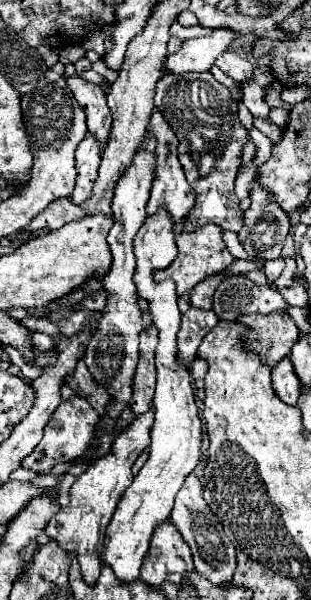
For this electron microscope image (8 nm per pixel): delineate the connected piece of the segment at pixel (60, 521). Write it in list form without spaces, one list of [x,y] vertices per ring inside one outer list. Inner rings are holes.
[[[151,406],[151,410],[145,414],[137,414],[133,418],[133,422],[115,436],[115,440],[111,444],[111,454],[95,458],[89,464],[89,468],[75,480],[75,484],[69,490],[69,496],[71,496],[69,508],[63,508],[45,528],[45,534],[51,540],[59,540],[57,544],[67,548],[67,552],[77,552],[77,558],[81,564],[81,574],[87,584],[95,584],[97,576],[101,572],[99,552],[101,552],[101,546],[105,540],[105,528],[109,526],[109,520],[111,520],[123,492],[133,482],[133,472],[131,472],[133,462],[139,458],[139,454],[143,450],[149,448],[153,414],[155,414],[155,406]]]

